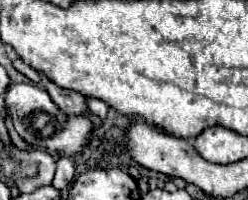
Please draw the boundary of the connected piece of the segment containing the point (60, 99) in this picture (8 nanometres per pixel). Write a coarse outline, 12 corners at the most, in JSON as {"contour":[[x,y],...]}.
{"contour":[[49,84],[47,92],[67,116],[87,110],[85,96]]}

